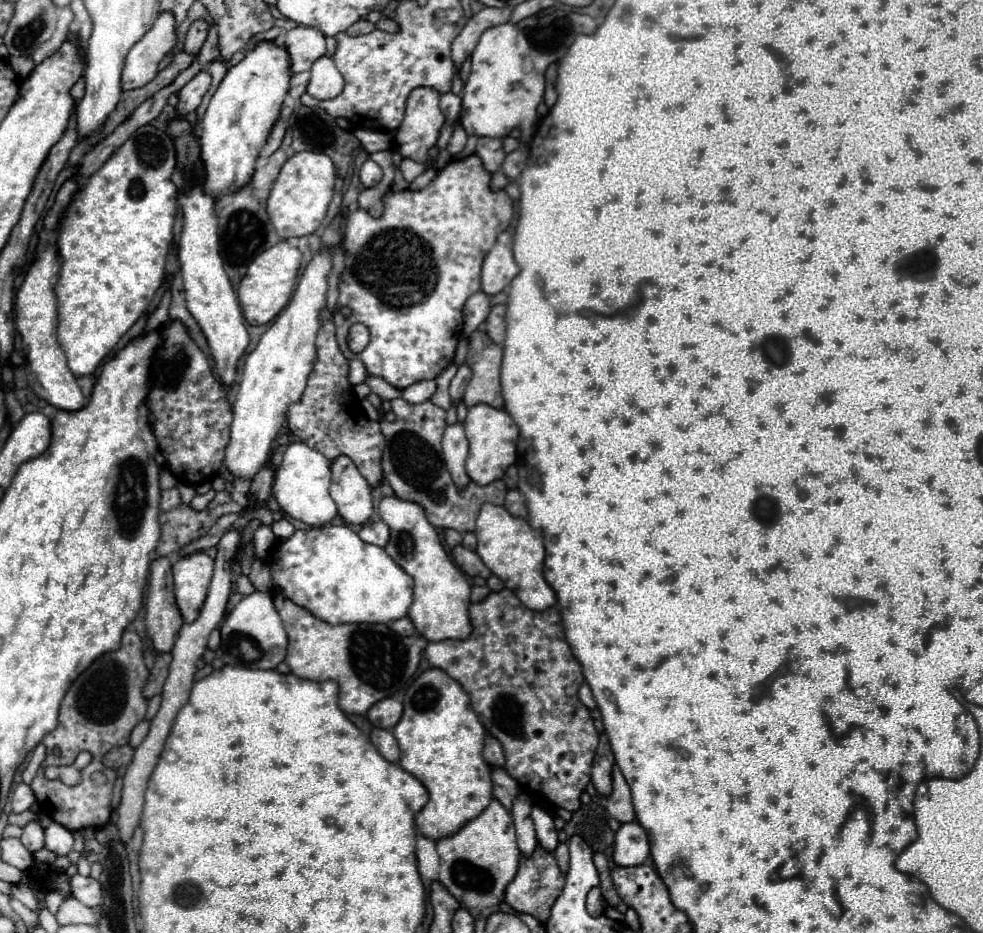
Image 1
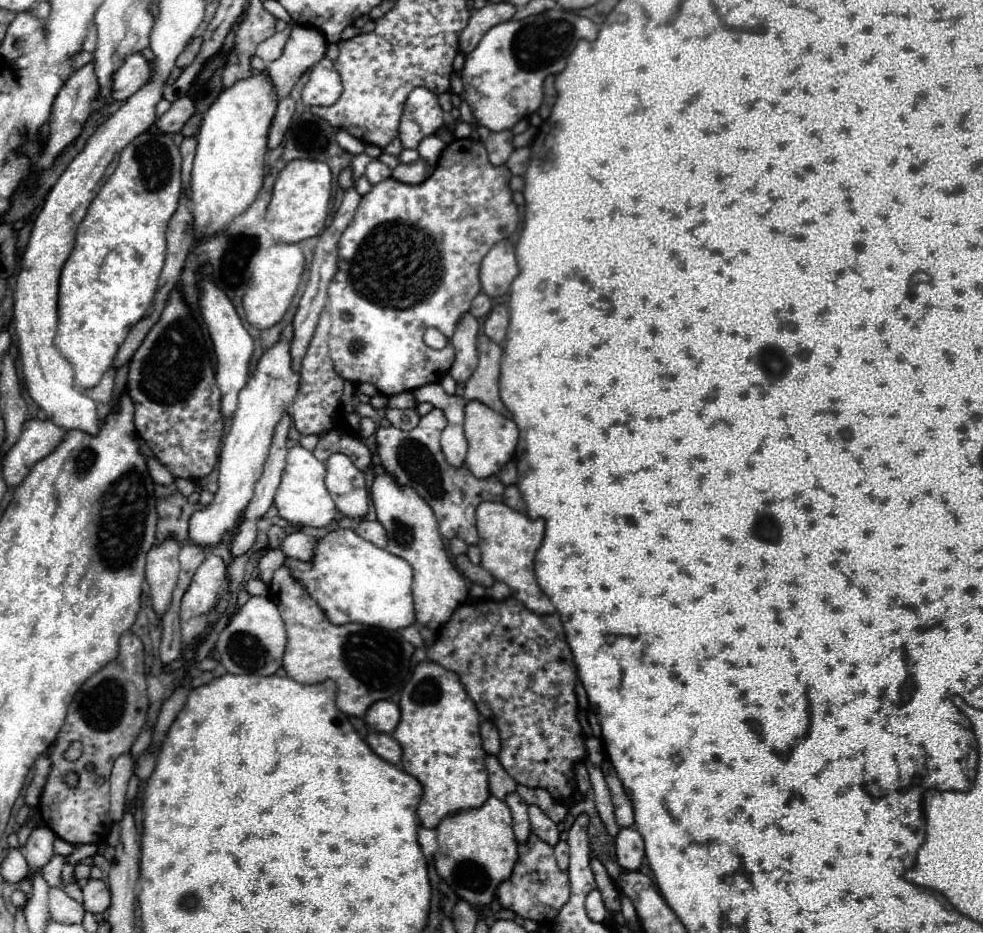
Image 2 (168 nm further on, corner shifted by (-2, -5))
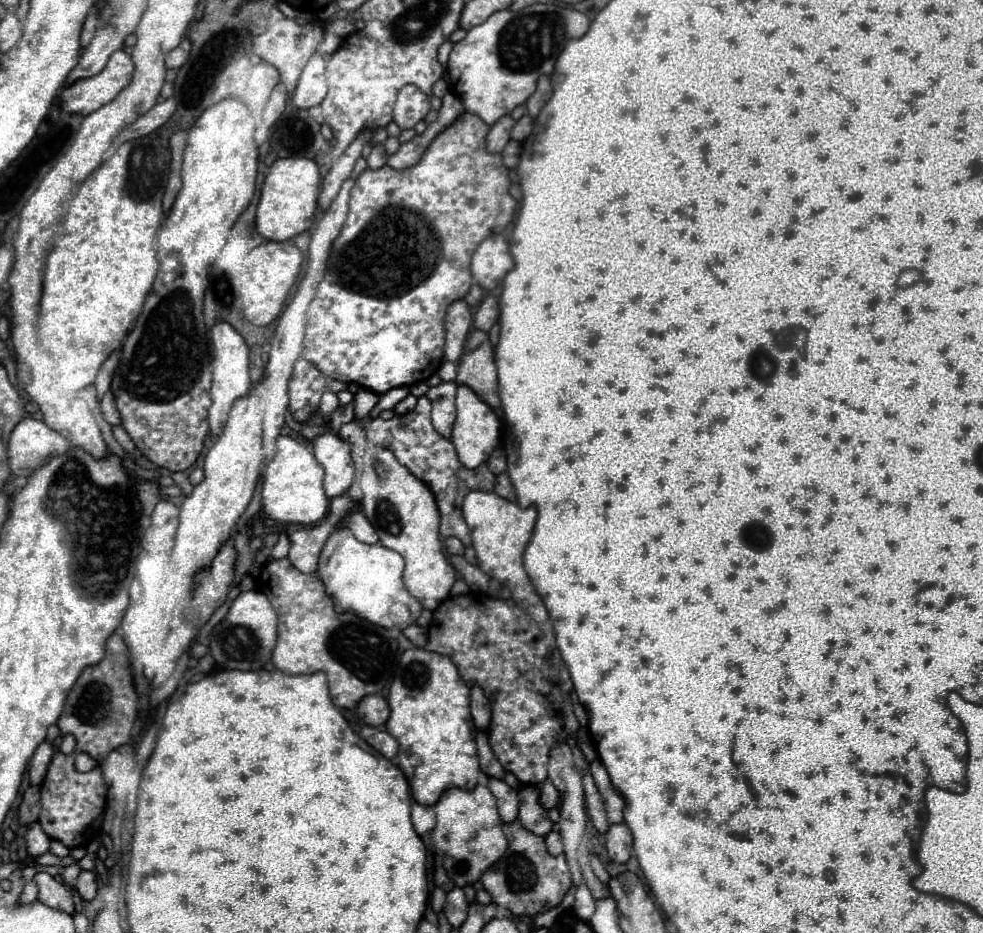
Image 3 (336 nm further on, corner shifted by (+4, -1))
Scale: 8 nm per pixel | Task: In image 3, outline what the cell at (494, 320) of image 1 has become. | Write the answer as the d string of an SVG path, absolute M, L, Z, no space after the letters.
M485 297L475 313L473 327L481 331L489 331L499 321L499 303L495 297Z

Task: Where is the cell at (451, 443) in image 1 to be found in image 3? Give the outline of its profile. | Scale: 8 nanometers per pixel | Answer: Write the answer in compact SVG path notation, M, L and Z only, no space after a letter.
M439 383L427 391L427 399L433 403L433 427L435 431L451 439L451 429L455 423L455 391L457 383Z

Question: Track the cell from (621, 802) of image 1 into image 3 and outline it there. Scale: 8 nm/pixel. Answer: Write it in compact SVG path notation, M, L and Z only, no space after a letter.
M593 761L591 763L591 773L595 777L595 783L599 785L599 793L603 795L605 801L605 809L607 809L607 819L611 823L623 823L623 809L625 809L625 801L623 797L613 789L611 779L605 771L605 767L601 765L601 761Z

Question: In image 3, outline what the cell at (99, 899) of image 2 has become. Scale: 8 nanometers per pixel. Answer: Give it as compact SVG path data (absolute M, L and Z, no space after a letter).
M81 871L77 879L77 891L85 901L93 901L97 895L97 877L93 871Z

